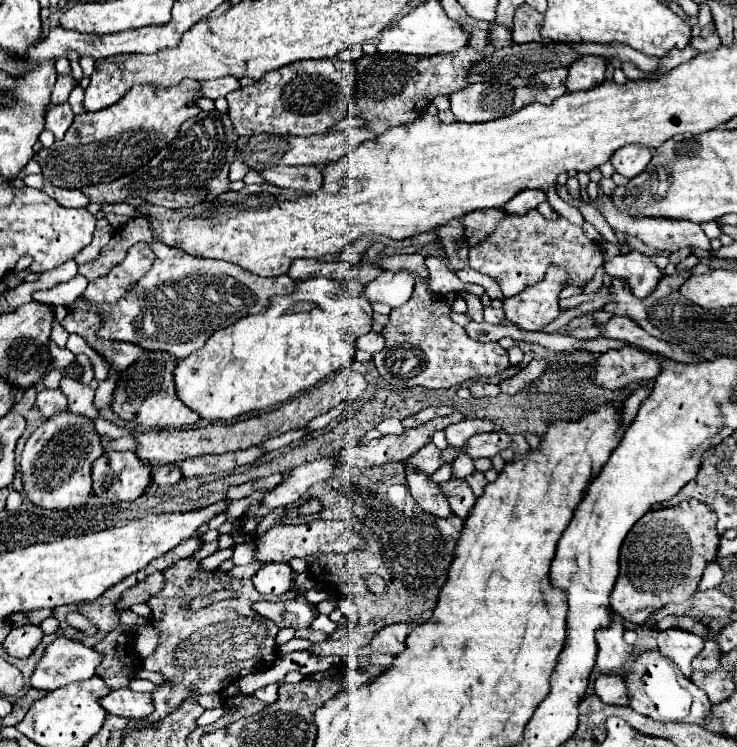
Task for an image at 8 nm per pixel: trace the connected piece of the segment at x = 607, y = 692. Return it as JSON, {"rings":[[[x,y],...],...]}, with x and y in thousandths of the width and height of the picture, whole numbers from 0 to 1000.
{"rings":[[[815,904],[807,912],[807,928],[815,933],[818,941],[853,944],[848,906],[843,906],[843,904]]]}

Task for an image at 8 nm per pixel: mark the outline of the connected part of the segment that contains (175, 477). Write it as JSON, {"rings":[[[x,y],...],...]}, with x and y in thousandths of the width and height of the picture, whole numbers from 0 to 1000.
{"rings":[[[221,622],[205,631],[205,644],[210,649],[232,649],[232,647],[240,647],[243,641],[246,641],[246,631],[232,622]]]}

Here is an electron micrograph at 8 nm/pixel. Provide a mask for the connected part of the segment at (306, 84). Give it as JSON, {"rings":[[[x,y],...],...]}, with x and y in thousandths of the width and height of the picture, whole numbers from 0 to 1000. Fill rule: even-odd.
{"rings":[[[455,79],[403,82],[379,95],[365,95],[341,116],[327,116],[308,127],[308,154],[322,181],[430,181],[446,178],[471,157],[479,138],[482,90]]]}

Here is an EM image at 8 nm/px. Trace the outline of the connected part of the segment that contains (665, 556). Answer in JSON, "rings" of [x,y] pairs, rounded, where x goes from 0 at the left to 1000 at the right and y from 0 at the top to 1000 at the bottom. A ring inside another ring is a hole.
{"rings":[[[940,668],[908,681],[875,687],[843,730],[843,767],[829,791],[832,821],[862,837],[872,837],[900,810],[932,805],[946,791],[957,756],[973,740],[976,716],[970,697],[965,679]]]}

